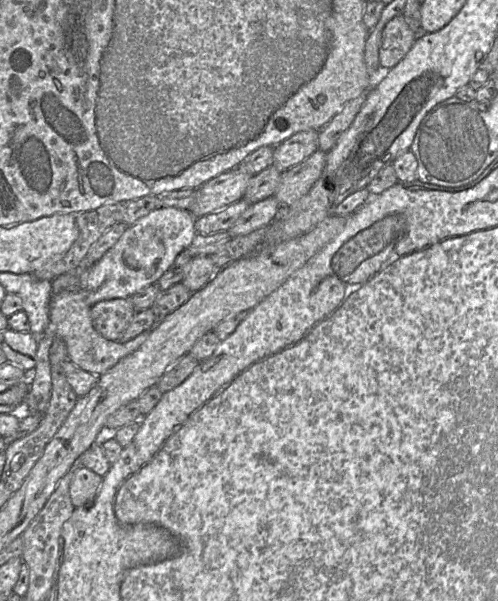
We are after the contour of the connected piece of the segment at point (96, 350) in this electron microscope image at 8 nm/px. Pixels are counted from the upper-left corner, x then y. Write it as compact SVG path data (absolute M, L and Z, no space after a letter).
M65 290L51 296L49 301L49 320L54 334L65 342L69 360L91 374L103 375L122 358L137 350L147 339L150 331L142 332L125 342L108 340L93 327L90 310L91 306L86 302L84 292L81 290Z

